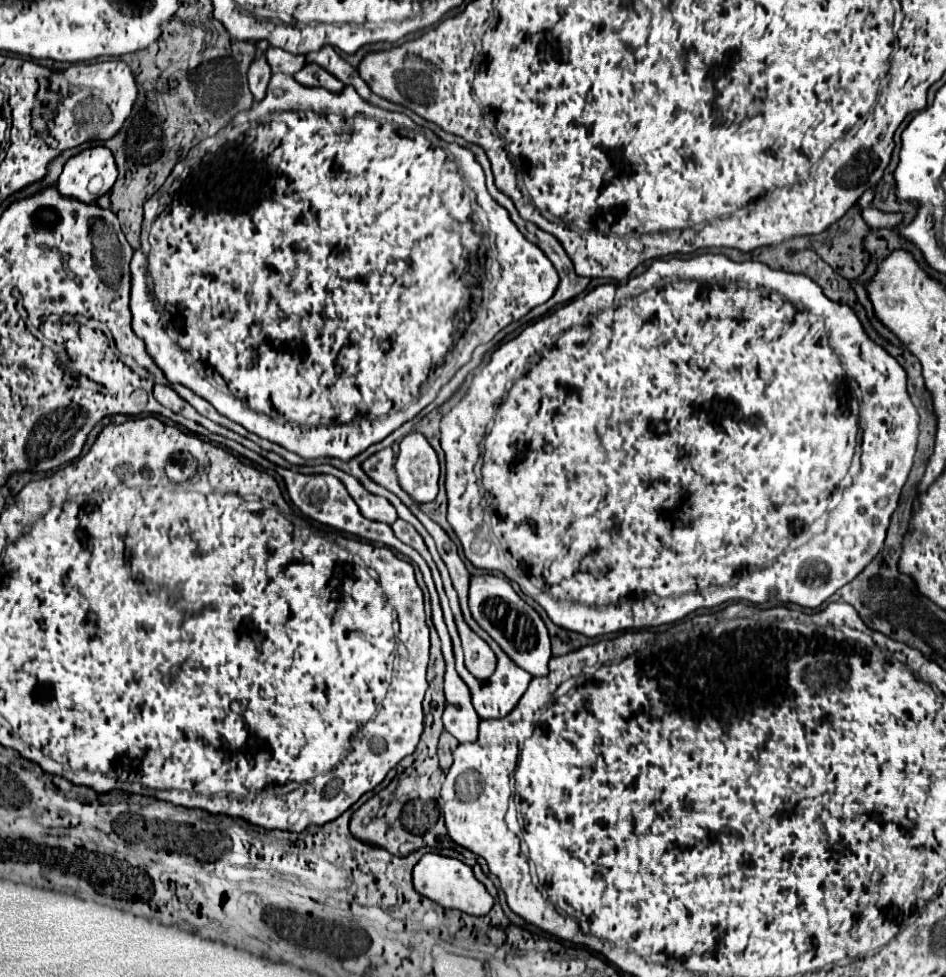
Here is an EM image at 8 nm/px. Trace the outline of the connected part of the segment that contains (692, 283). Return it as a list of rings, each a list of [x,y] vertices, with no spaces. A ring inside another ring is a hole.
[[[723,254],[655,260],[641,276],[623,284],[601,284],[527,326],[517,338],[499,346],[491,354],[489,364],[473,376],[465,396],[441,420],[441,448],[447,468],[447,522],[461,540],[465,558],[475,568],[503,572],[509,580],[519,584],[525,596],[537,600],[555,624],[589,638],[671,624],[695,610],[734,601],[765,604],[775,598],[777,602],[793,602],[815,610],[841,586],[851,582],[883,548],[901,488],[913,466],[917,424],[919,416],[907,394],[905,370],[887,350],[869,340],[851,307],[829,300],[811,278],[771,270],[763,262],[733,262]],[[845,374],[855,378],[863,392],[861,412],[855,388],[849,388],[849,378]],[[491,420],[493,426],[485,438],[483,456],[483,510],[473,468],[479,460],[479,444]],[[859,426],[863,430],[863,468],[846,492],[839,483],[853,460]]]

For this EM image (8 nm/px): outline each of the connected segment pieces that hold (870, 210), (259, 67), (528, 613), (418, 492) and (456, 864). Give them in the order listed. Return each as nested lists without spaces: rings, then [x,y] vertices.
[[[861,196],[859,198],[859,208],[861,208],[861,216],[863,220],[873,226],[873,228],[881,228],[881,226],[895,226],[901,222],[901,214],[883,214],[883,212],[877,212],[877,208],[873,208],[869,202],[867,202],[867,196]]]
[[[259,54],[255,58],[255,62],[251,64],[251,68],[249,68],[249,88],[251,88],[251,94],[253,94],[255,102],[263,100],[267,84],[269,84],[269,78],[271,78],[271,68],[269,68],[265,56]]]
[[[493,574],[473,576],[469,588],[469,608],[475,622],[503,648],[503,652],[517,666],[521,666],[533,676],[549,674],[547,662],[551,658],[551,644],[549,644],[547,628],[541,616],[517,596],[517,592],[511,588],[511,584],[505,578]]]
[[[411,432],[401,440],[395,470],[401,488],[415,502],[435,500],[439,480],[439,460],[423,434]]]
[[[435,852],[423,854],[421,860],[415,864],[413,886],[421,896],[441,904],[443,908],[455,908],[473,916],[485,916],[493,906],[493,898],[489,896],[485,886],[473,876],[473,870],[467,864]]]

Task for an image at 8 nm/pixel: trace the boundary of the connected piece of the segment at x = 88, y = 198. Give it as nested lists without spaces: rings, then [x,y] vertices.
[[[103,146],[87,148],[65,164],[57,190],[61,196],[79,200],[83,204],[95,204],[113,188],[115,178],[117,168],[111,152],[107,152]]]

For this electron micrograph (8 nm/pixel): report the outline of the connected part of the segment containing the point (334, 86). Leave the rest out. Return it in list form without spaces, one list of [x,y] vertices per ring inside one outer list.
[[[307,64],[301,72],[295,74],[295,80],[309,88],[327,88],[329,92],[341,92],[345,88],[343,84],[339,84],[339,80],[335,80],[335,76],[331,76],[317,64]]]

